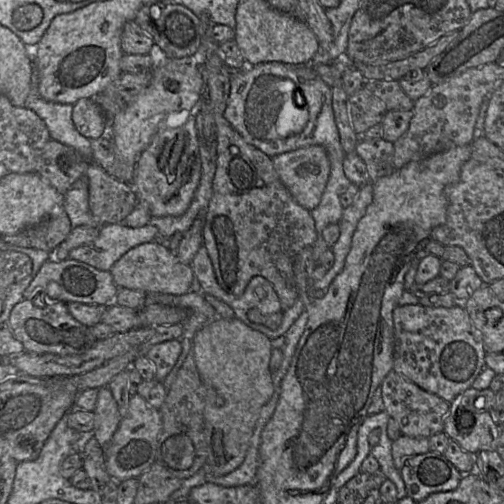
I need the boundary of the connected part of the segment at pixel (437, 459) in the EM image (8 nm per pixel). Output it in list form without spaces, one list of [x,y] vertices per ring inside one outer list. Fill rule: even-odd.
[[[431,450],[409,458],[400,474],[407,495],[417,502],[432,493],[456,489],[463,476],[444,454]]]

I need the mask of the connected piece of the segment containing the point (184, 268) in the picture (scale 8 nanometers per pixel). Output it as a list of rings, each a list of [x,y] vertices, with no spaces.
[[[164,241],[142,243],[128,250],[109,270],[118,288],[141,290],[148,293],[183,295],[191,290],[194,279],[190,265],[179,261]]]

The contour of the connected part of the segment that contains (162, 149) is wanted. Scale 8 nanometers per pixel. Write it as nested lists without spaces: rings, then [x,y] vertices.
[[[182,110],[167,114],[162,121],[162,128],[135,164],[131,186],[136,193],[137,202],[147,205],[150,216],[181,216],[191,205],[201,173],[196,117],[189,110]]]

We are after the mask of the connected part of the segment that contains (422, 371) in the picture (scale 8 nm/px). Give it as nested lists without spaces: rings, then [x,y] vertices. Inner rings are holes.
[[[464,302],[451,308],[428,307],[421,304],[397,306],[393,313],[395,348],[393,370],[420,388],[436,394],[447,402],[472,386],[485,365],[486,349],[481,336],[464,307]]]

